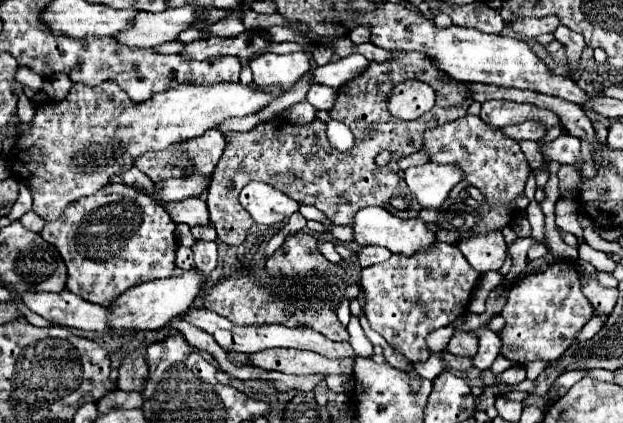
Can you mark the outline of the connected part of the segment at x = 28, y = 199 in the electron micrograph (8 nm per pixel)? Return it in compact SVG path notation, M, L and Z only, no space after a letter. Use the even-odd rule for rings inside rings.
M21 181L19 183L19 199L17 203L13 203L11 207L11 213L9 213L9 219L19 219L23 213L27 213L33 205L33 197L31 197L31 185L29 181Z

